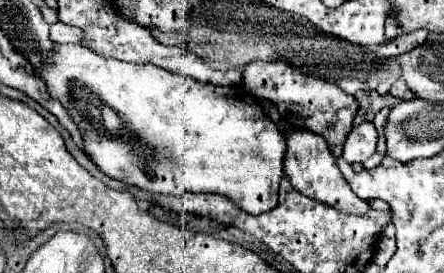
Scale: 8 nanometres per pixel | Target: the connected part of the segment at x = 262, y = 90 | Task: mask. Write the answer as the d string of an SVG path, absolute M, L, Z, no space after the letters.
M255 60L255 62L245 64L243 84L255 98L273 102L277 106L281 118L287 124L293 124L293 126L305 128L305 130L313 130L313 132L321 134L323 138L327 136L333 156L341 156L345 136L351 132L353 120L359 110L359 104L353 96L345 94L339 86L335 86L323 78L305 74L281 60L277 60L277 62Z

